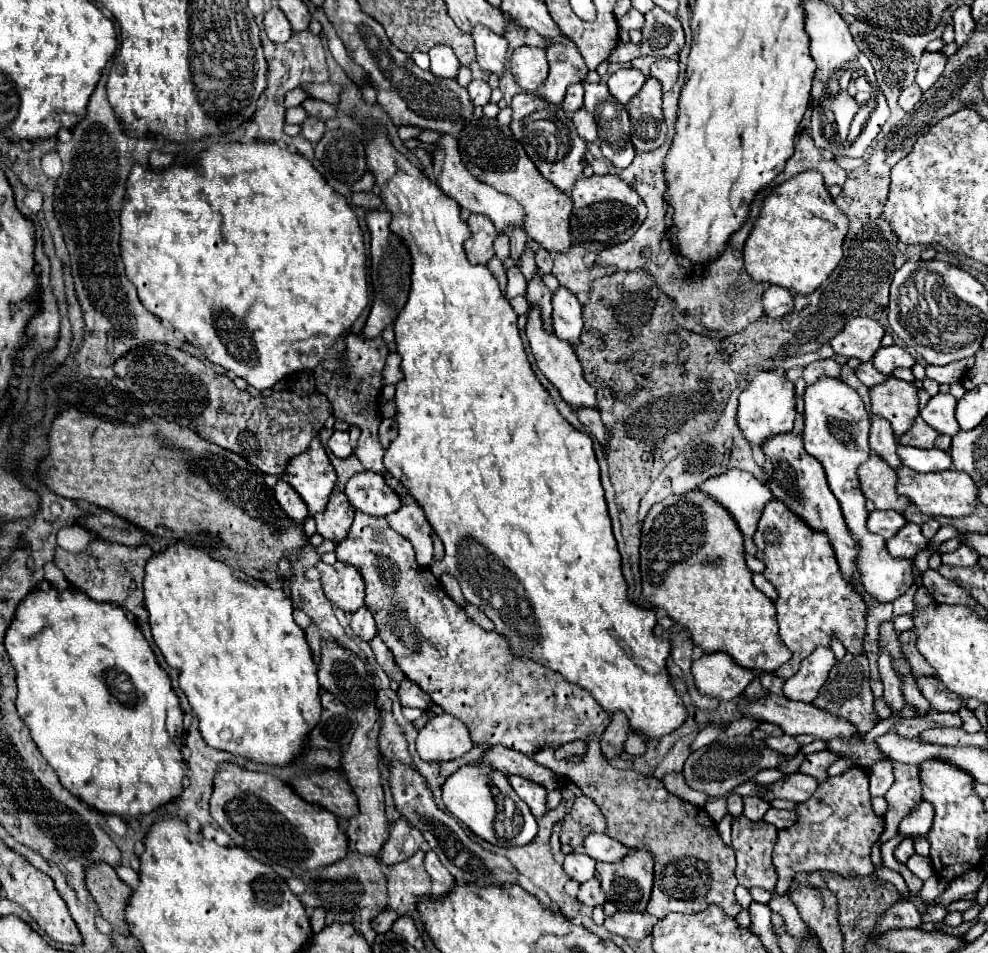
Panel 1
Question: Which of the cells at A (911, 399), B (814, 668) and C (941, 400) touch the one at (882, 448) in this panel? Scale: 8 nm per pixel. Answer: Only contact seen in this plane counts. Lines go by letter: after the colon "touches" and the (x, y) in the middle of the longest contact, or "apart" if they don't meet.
A: touches (888, 422)
B: apart
C: apart

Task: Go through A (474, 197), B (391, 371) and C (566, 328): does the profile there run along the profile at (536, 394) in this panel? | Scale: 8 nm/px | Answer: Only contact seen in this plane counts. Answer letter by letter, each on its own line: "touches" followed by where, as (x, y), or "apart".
A: touches (444, 193)
B: touches (399, 368)
C: apart

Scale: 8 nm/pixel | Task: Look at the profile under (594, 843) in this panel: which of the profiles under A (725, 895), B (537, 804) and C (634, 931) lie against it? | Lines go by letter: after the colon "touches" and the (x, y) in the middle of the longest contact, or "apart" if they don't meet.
A: touches (616, 840)
B: apart
C: apart

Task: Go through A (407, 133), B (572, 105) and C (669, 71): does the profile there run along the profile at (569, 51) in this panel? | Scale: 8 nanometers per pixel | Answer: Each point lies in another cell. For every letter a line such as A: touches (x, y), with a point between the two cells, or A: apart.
A: apart
B: touches (567, 88)
C: apart

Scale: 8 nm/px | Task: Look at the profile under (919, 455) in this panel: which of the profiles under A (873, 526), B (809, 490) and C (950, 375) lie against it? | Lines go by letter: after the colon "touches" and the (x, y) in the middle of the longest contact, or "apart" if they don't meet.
A: apart
B: apart
C: apart

